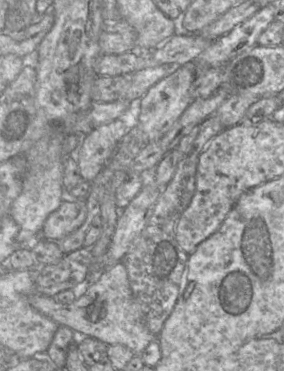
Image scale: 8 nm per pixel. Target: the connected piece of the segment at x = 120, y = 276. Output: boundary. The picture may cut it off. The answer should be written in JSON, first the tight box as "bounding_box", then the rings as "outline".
{"bounding_box":[28,262,158,355],"outline":[[[121,262],[105,269],[90,283],[86,292],[71,303],[63,304],[39,293],[30,295],[28,301],[42,315],[59,325],[70,327],[78,336],[90,336],[107,345],[125,345],[135,355],[141,354],[151,341],[158,339],[145,325],[141,306],[130,287],[127,269]]]}

